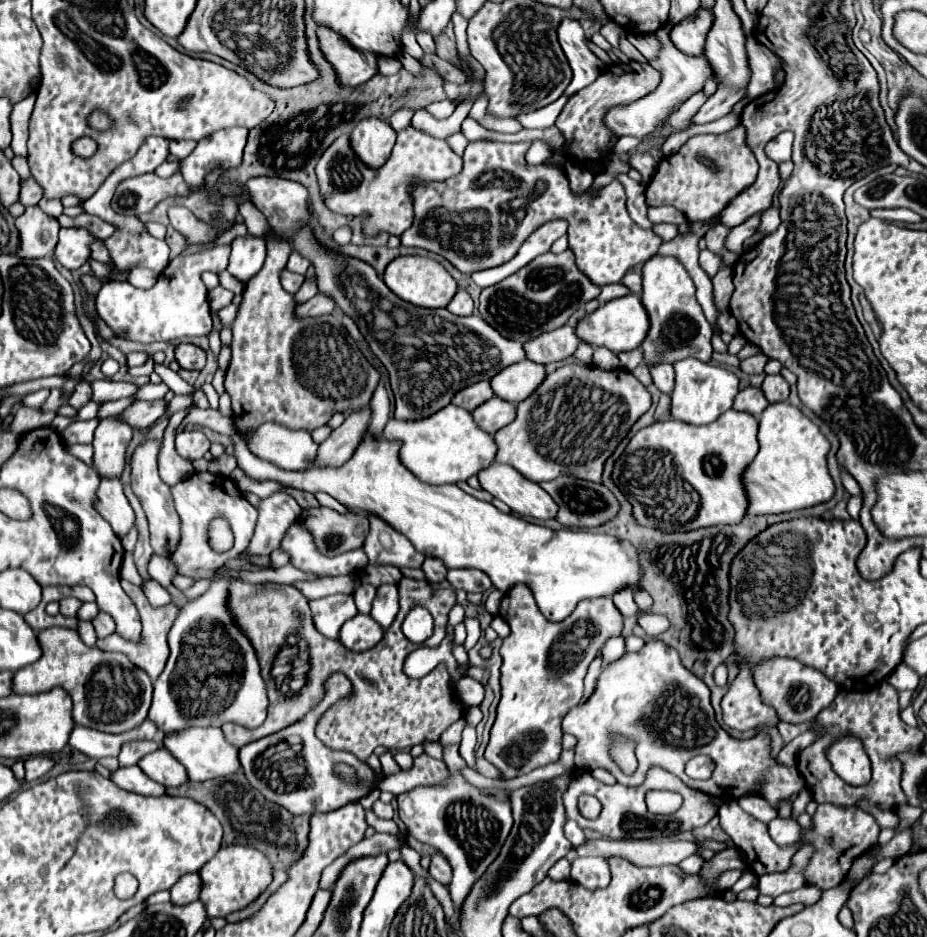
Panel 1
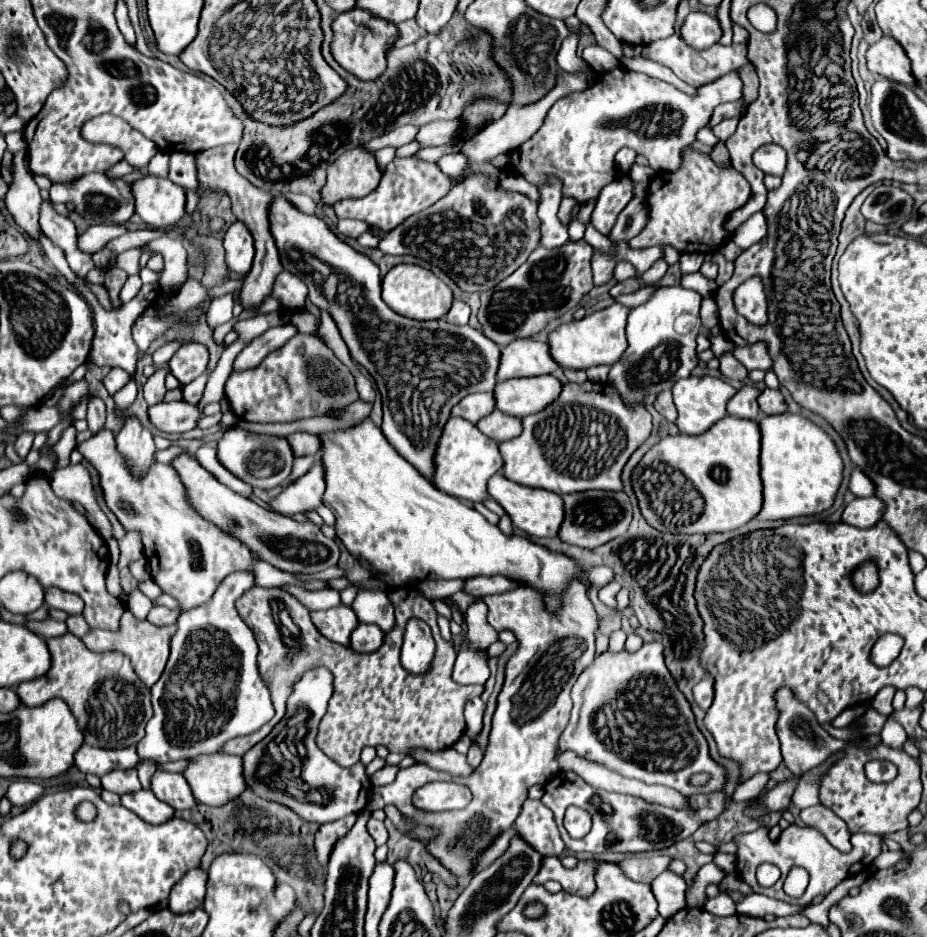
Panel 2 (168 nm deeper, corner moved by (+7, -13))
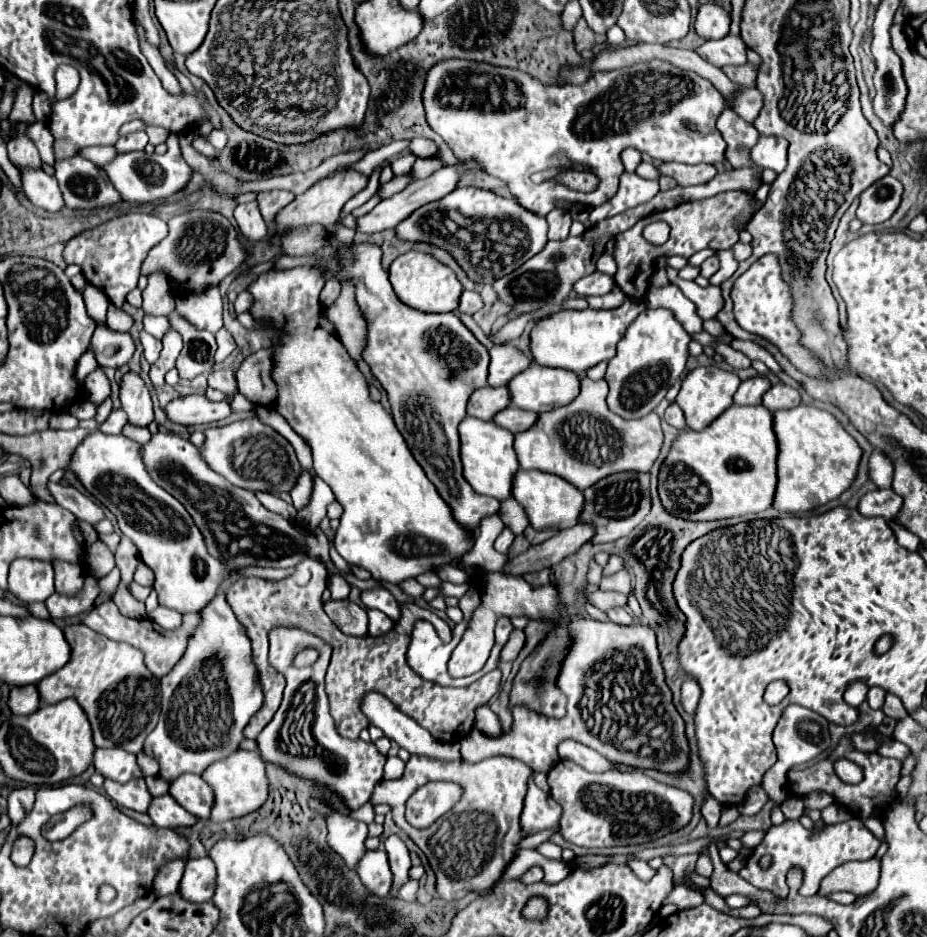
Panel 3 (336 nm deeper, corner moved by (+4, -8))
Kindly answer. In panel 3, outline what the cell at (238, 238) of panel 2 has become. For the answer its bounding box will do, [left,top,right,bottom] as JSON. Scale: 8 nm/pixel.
[235,202,267,244]

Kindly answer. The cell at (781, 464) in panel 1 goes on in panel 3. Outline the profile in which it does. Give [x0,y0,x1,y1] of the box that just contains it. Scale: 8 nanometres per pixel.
[773,404,861,514]

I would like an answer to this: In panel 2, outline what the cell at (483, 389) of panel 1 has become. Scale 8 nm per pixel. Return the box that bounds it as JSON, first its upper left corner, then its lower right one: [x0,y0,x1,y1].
[452,393,496,425]

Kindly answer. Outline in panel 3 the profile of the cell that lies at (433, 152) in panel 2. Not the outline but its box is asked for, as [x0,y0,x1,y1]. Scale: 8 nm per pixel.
[391,152,415,176]

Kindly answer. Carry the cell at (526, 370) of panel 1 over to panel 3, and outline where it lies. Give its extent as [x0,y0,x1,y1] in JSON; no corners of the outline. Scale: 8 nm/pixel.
[507,364,579,414]

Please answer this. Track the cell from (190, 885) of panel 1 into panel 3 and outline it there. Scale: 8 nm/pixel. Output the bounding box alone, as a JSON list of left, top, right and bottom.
[179,858,215,902]

